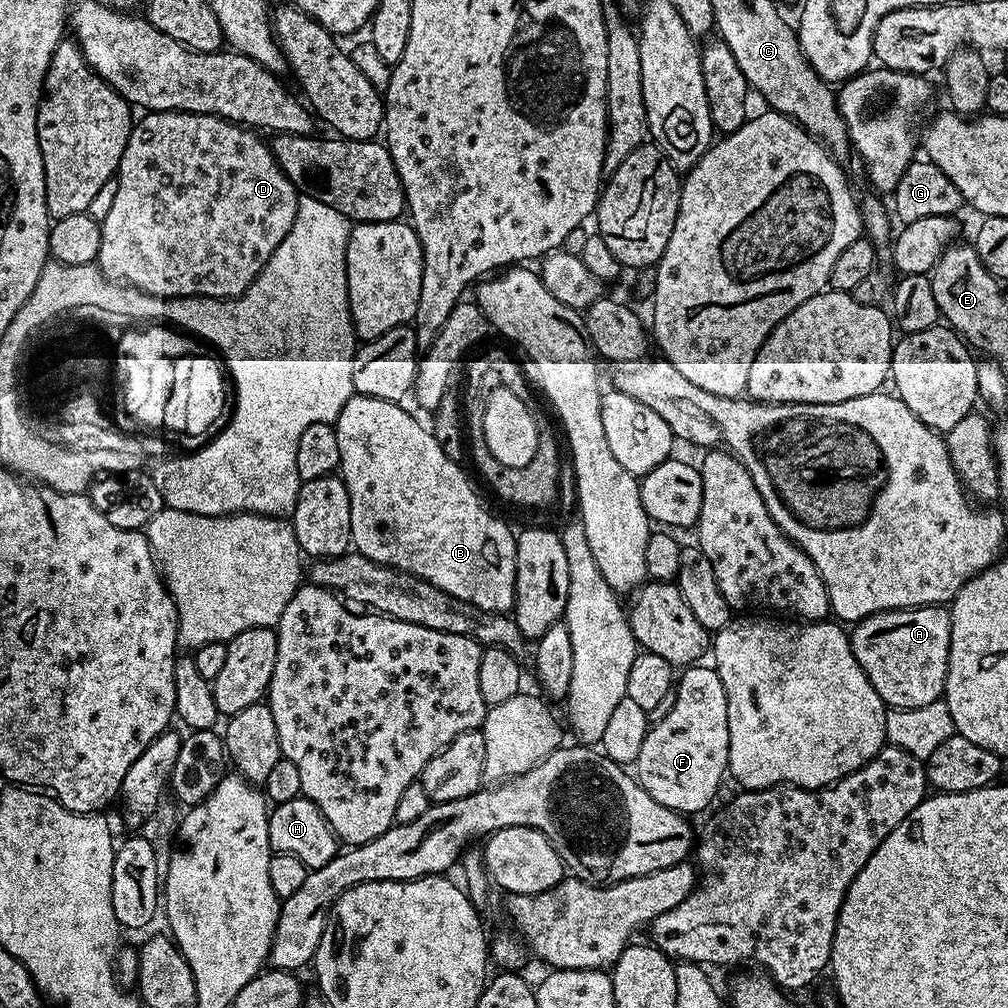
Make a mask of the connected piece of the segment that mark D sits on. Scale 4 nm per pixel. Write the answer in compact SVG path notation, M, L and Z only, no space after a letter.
M148 112L135 121L132 133L126 142L126 150L122 150L122 162L115 179L118 182L118 194L114 194L114 203L110 206L110 214L100 221L102 230L102 246L98 266L108 280L114 280L129 288L137 288L151 296L171 298L174 296L214 296L217 298L235 298L241 296L256 280L256 276L278 250L278 242L286 238L290 226L294 226L298 193L296 187L286 178L286 174L278 166L271 147L259 140L253 129L243 124L233 124L231 120L223 120L220 116L199 116L196 112Z

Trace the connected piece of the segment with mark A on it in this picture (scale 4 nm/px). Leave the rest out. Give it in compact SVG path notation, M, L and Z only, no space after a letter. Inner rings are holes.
M947 607L895 608L892 612L879 612L868 616L853 628L856 629L851 629L850 639L854 654L885 705L892 708L917 708L943 697L952 629L952 618Z

